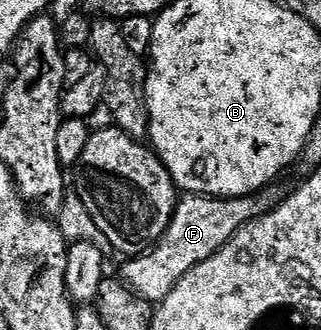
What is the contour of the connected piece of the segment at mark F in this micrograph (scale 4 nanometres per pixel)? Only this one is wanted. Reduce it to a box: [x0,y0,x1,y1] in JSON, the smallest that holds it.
[119,186,283,302]

